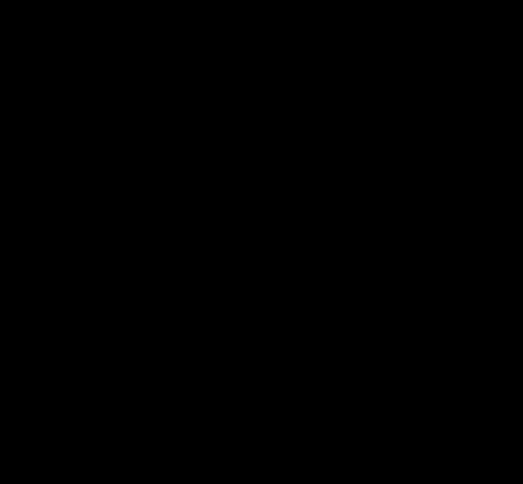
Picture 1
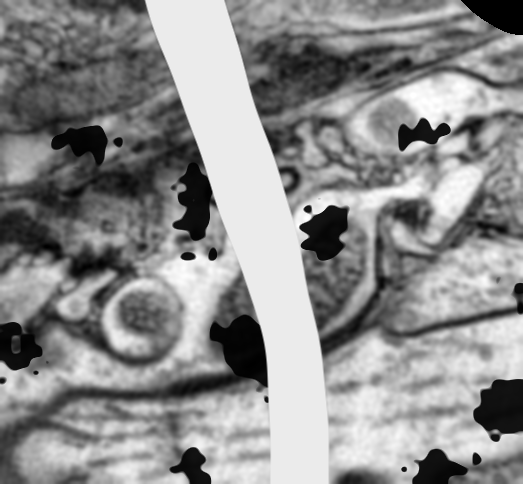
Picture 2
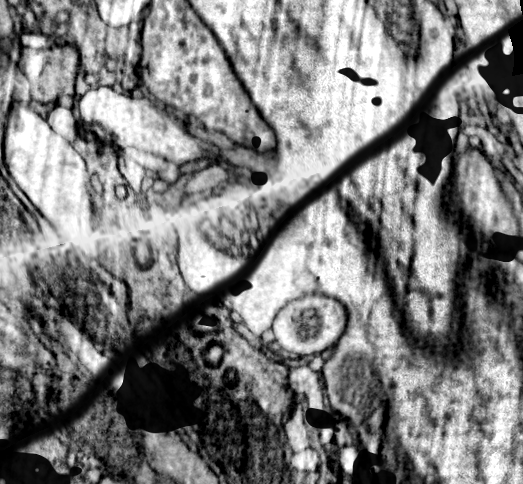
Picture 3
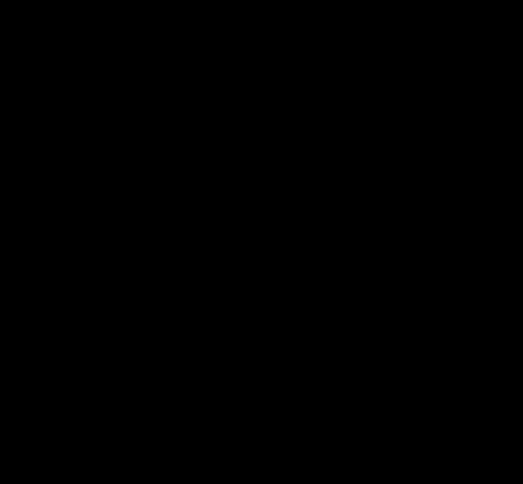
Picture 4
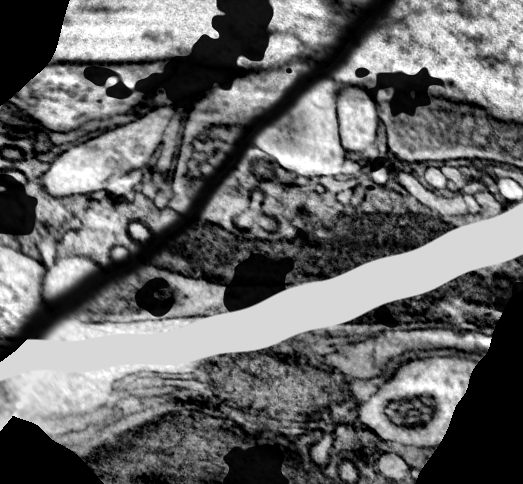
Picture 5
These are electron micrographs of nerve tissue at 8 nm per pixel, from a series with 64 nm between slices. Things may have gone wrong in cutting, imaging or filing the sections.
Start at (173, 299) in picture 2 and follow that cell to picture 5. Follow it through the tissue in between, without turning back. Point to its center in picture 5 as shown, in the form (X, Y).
(358, 114)

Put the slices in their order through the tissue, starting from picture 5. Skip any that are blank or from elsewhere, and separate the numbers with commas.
5, 3, 2

